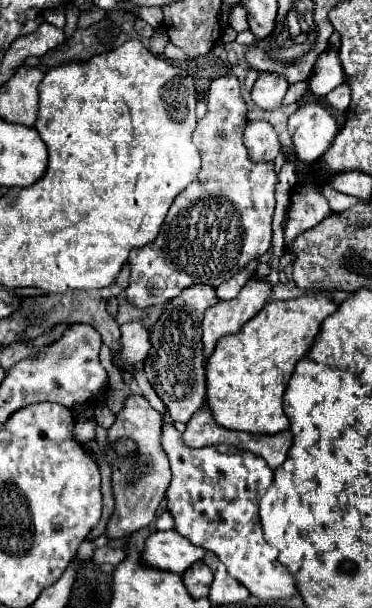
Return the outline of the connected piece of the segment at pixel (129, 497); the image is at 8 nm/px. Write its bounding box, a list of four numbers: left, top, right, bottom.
[105,396,171,538]

